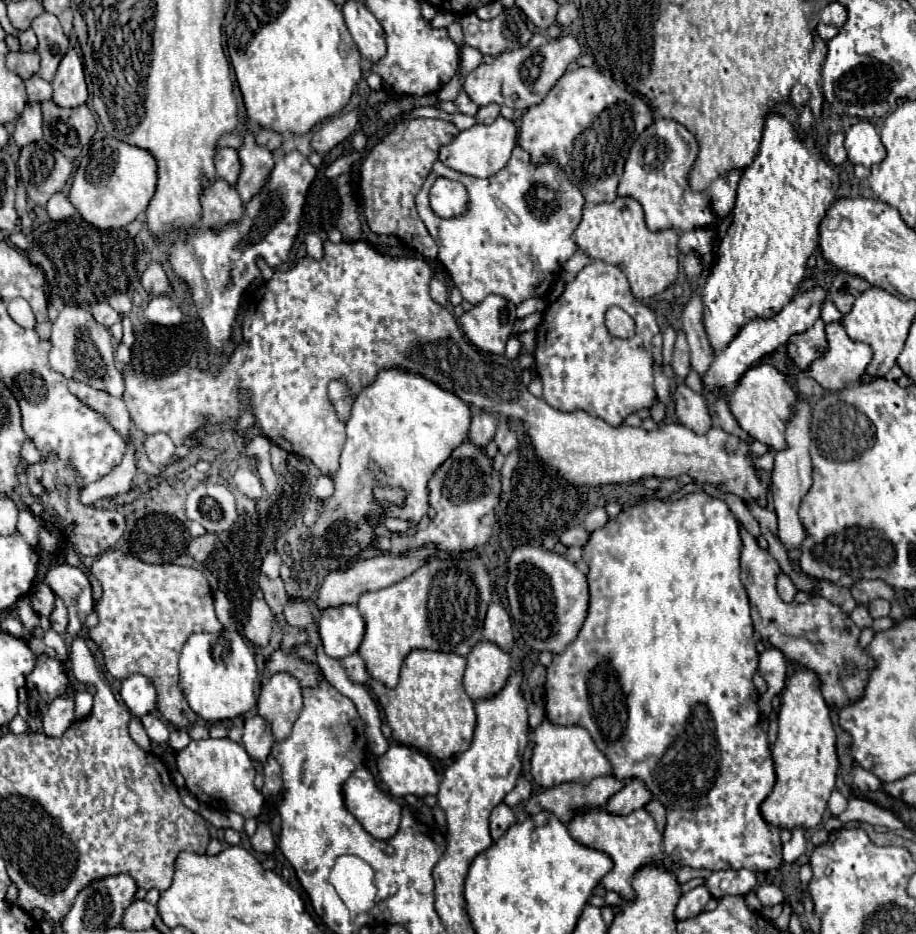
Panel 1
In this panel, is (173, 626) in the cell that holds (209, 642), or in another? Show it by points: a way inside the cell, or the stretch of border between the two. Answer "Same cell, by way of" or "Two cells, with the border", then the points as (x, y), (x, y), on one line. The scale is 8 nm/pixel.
Two cells, with the border (199, 721), (198, 715), (189, 707), (189, 704), (185, 701), (183, 691), (179, 687), (179, 655), (185, 641), (193, 633), (221, 632), (224, 629)

